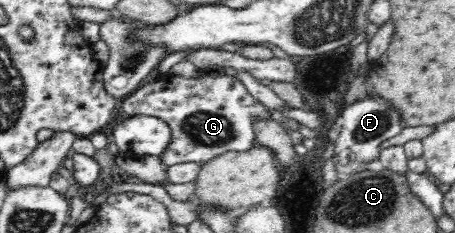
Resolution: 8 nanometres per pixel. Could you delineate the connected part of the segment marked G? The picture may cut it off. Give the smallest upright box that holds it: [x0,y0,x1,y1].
[120,73,269,167]

